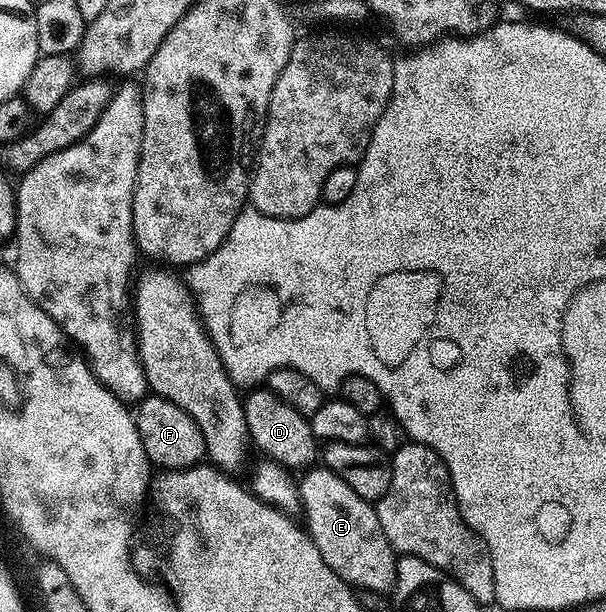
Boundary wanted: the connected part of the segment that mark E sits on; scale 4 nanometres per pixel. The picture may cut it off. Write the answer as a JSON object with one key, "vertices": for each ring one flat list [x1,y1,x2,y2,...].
{"vertices":[[310,467,301,474,298,490,302,496,301,512,306,512,304,528,316,543,324,563,355,590,367,589,389,594,398,578,398,557,380,527,378,510,371,502,360,499,340,475,325,467]]}

